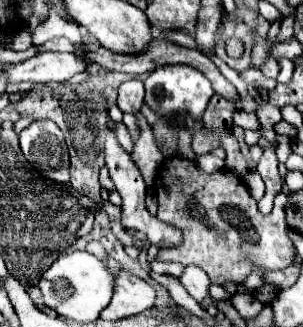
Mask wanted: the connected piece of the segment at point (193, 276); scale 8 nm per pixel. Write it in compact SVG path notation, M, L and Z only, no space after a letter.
M188 265L188 267L186 267L186 271L184 271L182 277L180 277L180 283L186 287L186 291L188 291L198 303L204 303L204 299L210 297L210 293L208 293L208 289L210 289L210 279L208 279L208 275L206 275L202 269L198 269L196 265Z

